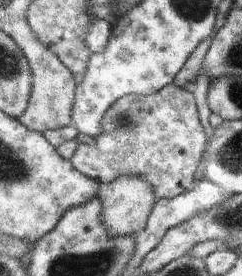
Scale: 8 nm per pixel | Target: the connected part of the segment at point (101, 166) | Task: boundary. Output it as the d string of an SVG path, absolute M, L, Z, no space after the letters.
M169 84L149 96L125 95L109 105L99 127L101 133L93 137L95 144L79 143L70 159L73 168L86 177L99 184L123 175L141 177L153 187L156 201L173 199L192 187L207 139L191 92Z

